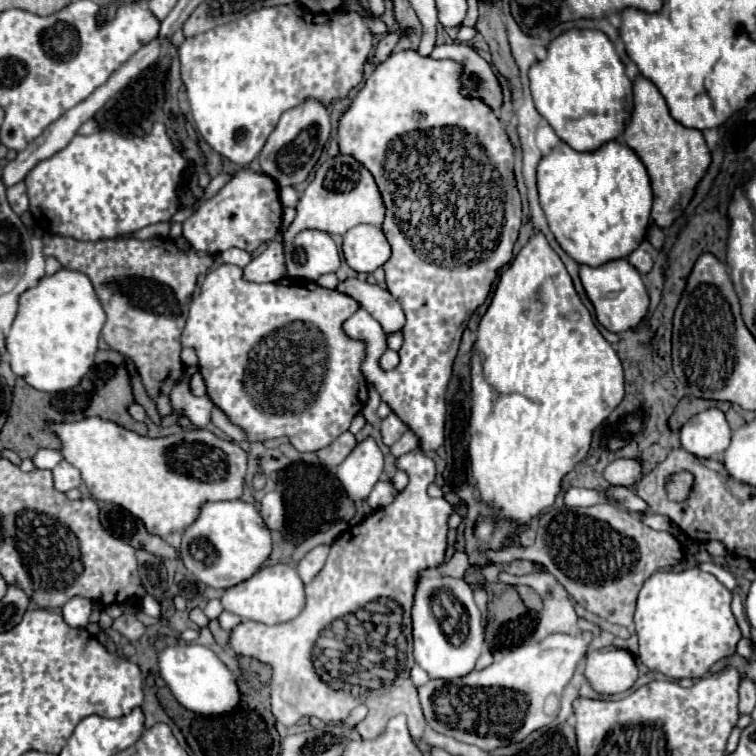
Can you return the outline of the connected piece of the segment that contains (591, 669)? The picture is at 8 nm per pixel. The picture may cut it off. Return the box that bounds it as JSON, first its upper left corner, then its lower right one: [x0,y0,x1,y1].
[584,647,638,695]

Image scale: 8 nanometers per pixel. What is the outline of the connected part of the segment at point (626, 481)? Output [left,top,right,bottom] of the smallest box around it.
[604,459,640,485]

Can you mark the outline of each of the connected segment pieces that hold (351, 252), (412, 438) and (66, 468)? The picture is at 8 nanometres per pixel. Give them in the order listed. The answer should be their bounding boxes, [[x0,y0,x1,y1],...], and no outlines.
[[342,225,390,273],[390,429,418,457],[52,461,82,493]]

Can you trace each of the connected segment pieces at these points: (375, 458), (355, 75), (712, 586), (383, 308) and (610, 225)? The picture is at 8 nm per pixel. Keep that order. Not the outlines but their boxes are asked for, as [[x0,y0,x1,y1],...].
[[336,437,384,501],[178,5,374,167],[634,567,742,681],[336,277,406,331],[538,141,652,267]]

